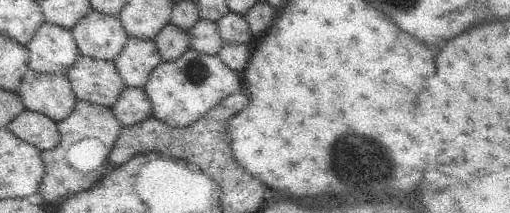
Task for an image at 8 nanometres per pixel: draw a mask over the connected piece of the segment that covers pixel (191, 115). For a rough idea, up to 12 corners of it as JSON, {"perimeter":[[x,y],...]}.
{"perimeter":[[188,49],[144,88],[152,116],[187,128],[241,89],[218,55]]}

